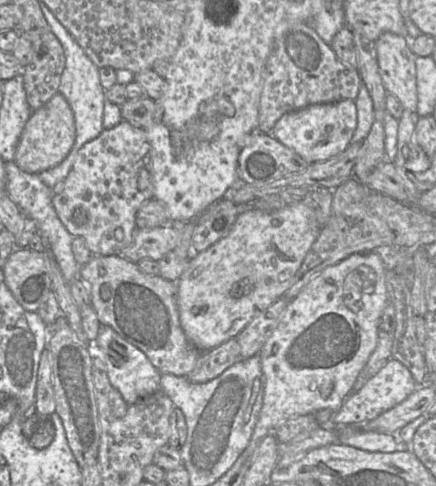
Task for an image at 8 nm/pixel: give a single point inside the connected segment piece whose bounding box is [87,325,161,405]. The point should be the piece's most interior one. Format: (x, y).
(129, 371)

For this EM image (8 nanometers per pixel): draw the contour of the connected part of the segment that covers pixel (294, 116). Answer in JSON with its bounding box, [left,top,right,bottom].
[271,99,356,163]

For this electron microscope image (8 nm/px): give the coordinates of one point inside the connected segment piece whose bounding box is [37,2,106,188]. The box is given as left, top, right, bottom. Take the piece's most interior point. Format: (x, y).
(80, 84)

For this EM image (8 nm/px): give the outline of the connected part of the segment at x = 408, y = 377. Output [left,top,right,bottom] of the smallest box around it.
[332,358,418,426]

